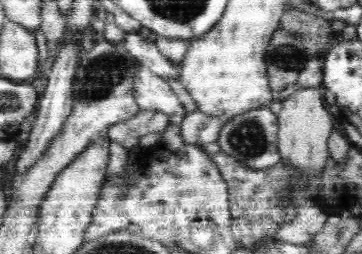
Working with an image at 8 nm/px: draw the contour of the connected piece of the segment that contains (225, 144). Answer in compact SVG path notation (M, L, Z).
M260 106L260 108L248 109L233 117L226 117L217 142L224 153L234 157L246 167L266 170L281 163L277 143L278 132L279 123L276 114L269 106Z

